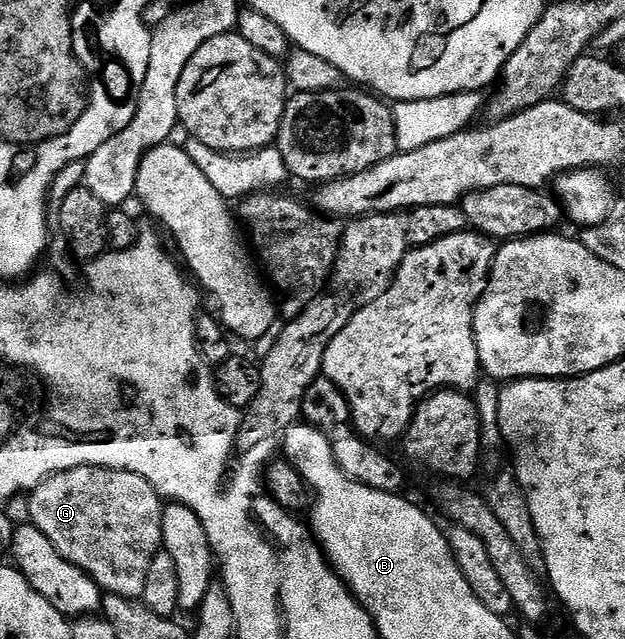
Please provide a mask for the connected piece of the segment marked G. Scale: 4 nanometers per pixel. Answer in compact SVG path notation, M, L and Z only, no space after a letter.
M82 465L69 471L52 473L38 487L30 490L30 524L41 530L44 535L81 571L85 571L97 582L104 594L113 593L132 599L142 598L145 591L145 574L149 563L162 550L163 532L161 515L164 498L141 475L128 469L110 469L104 465Z

